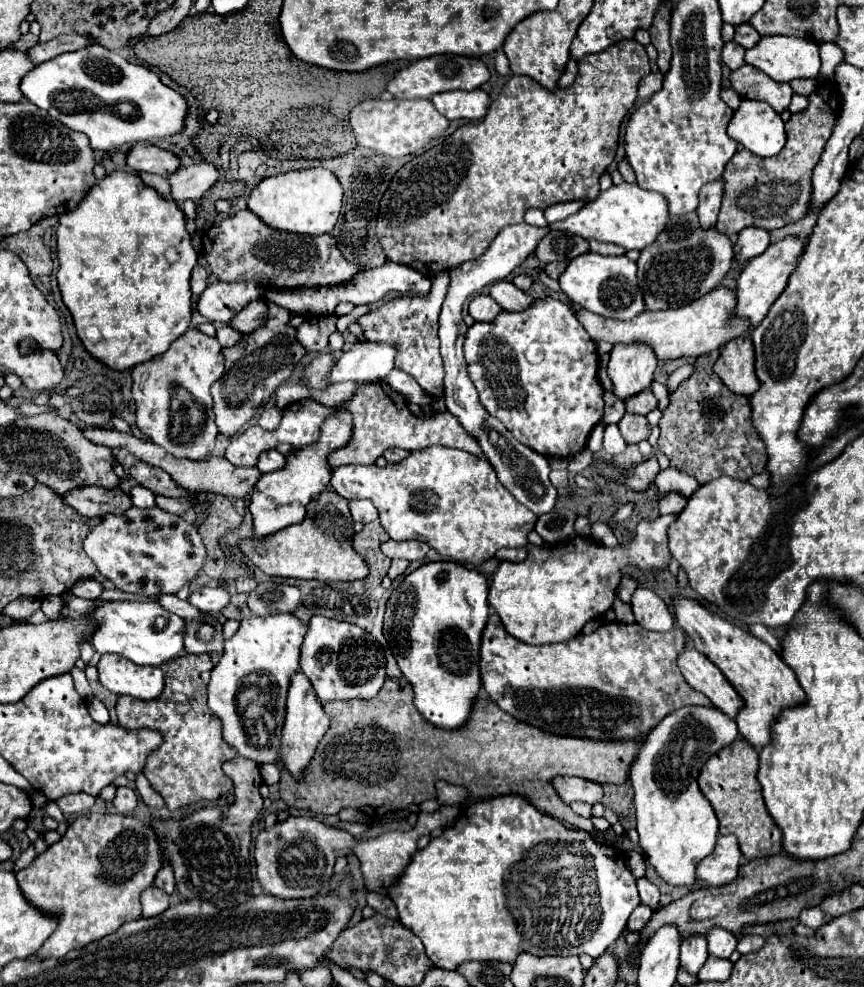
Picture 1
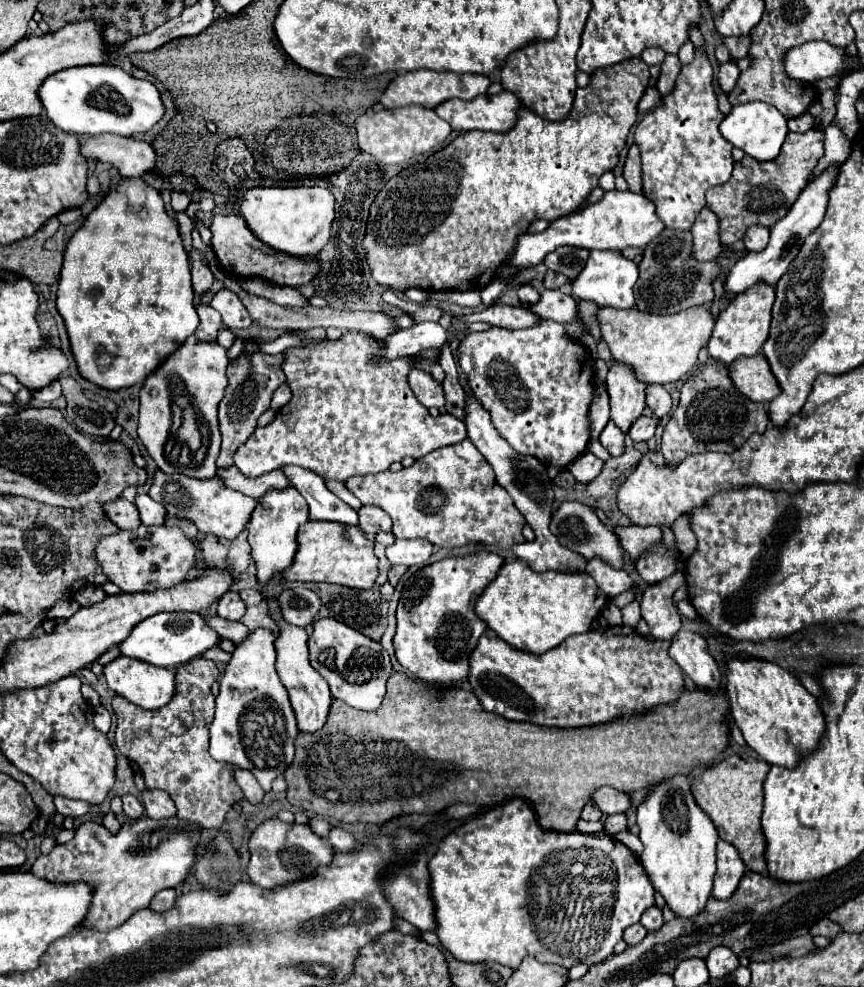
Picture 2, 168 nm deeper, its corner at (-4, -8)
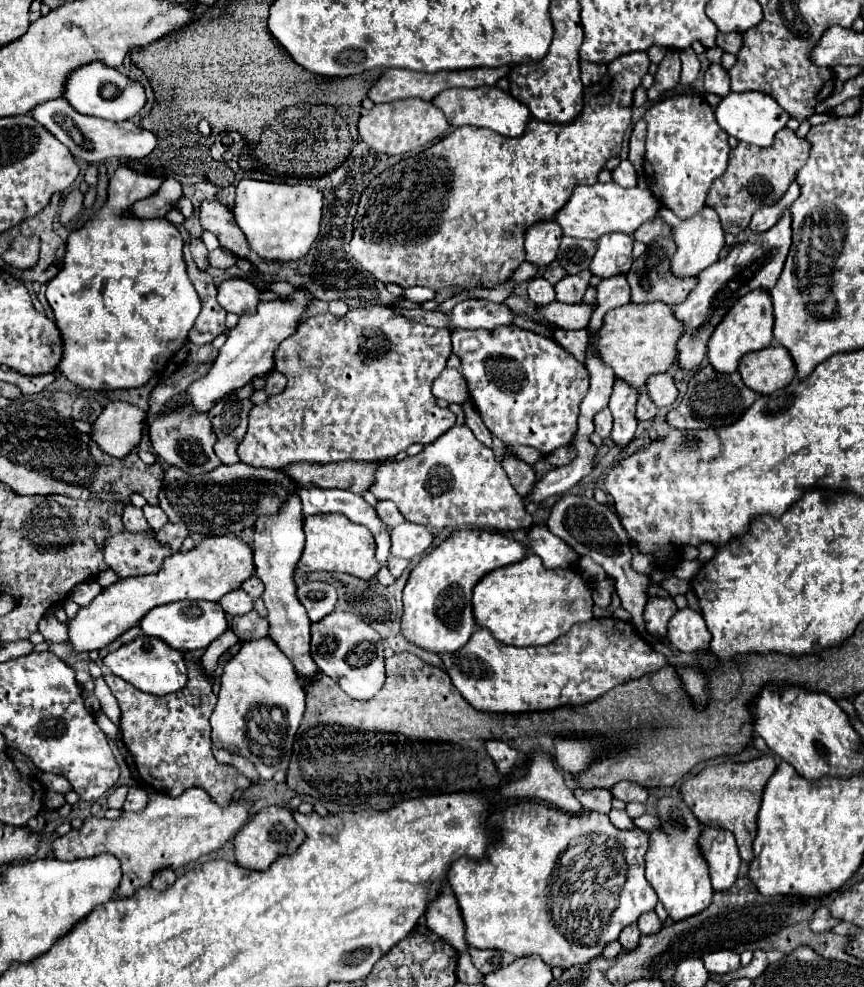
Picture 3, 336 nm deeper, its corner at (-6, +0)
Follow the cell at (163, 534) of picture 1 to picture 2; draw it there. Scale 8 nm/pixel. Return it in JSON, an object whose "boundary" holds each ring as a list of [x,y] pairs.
{"boundary":[[[140,526],[138,530],[120,530],[96,546],[98,562],[122,592],[148,592],[156,588],[172,588],[180,584],[188,570],[196,564],[196,544],[178,528],[168,526]]]}

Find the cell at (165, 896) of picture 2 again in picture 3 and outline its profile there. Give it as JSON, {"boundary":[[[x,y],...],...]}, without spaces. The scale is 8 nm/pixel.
{"boundary":[[[162,870],[162,872],[158,872],[154,876],[150,888],[158,890],[158,892],[164,892],[164,888],[170,888],[174,884],[174,880],[176,880],[176,874],[172,870]]]}

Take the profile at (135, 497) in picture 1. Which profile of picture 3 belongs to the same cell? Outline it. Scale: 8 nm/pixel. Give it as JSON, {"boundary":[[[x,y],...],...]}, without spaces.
{"boundary":[[[146,504],[142,510],[144,510],[144,516],[146,516],[148,524],[150,524],[156,532],[168,522],[168,518],[166,518],[166,514],[162,512],[160,506],[150,506],[150,504]]]}

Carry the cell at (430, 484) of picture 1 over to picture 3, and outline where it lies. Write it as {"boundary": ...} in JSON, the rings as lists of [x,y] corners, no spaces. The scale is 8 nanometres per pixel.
{"boundary":[[[464,424],[450,428],[416,456],[380,462],[370,492],[378,500],[392,500],[408,522],[436,530],[478,526],[510,534],[526,528],[524,500],[494,460],[494,452],[478,442]]]}

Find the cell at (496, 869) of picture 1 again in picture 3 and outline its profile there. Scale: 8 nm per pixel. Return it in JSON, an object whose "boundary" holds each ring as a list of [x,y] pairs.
{"boundary":[[[520,802],[514,806],[508,806],[502,812],[494,812],[488,818],[488,826],[494,828],[494,836],[492,842],[488,844],[486,852],[482,858],[478,860],[470,860],[470,858],[458,858],[454,864],[450,864],[448,870],[448,882],[454,890],[454,896],[458,900],[460,912],[462,912],[462,920],[466,926],[466,942],[474,948],[492,948],[492,950],[502,950],[502,952],[510,952],[514,956],[530,956],[530,954],[538,954],[546,964],[554,966],[562,966],[562,968],[570,968],[574,964],[586,964],[592,958],[592,950],[596,950],[596,954],[600,954],[602,946],[606,946],[612,940],[618,940],[618,934],[622,932],[622,928],[626,928],[628,924],[634,924],[638,920],[640,914],[650,912],[658,898],[654,888],[650,888],[650,882],[644,876],[644,854],[648,848],[648,832],[634,828],[634,830],[618,830],[610,824],[606,814],[600,812],[586,812],[586,814],[566,814],[562,810],[556,810],[552,806],[544,806],[544,804],[536,804],[536,802]]]}

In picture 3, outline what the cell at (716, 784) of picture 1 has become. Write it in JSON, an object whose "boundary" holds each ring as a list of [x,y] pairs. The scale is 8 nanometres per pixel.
{"boundary":[[[760,756],[750,762],[724,762],[718,766],[708,766],[698,772],[694,778],[686,778],[682,784],[682,794],[688,808],[696,814],[696,818],[704,826],[726,828],[736,836],[736,844],[740,850],[740,858],[750,862],[752,844],[756,836],[756,816],[760,810],[762,790],[768,778],[776,770],[776,760],[772,756]]]}

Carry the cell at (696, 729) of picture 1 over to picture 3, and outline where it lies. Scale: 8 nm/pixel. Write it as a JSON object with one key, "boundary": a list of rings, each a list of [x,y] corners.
{"boundary":[[[662,796],[656,804],[656,814],[660,820],[660,828],[648,832],[648,852],[646,852],[646,878],[650,886],[656,890],[658,900],[664,904],[668,910],[668,916],[672,920],[684,920],[688,916],[694,916],[702,912],[710,900],[712,900],[712,884],[710,884],[710,874],[706,868],[706,858],[702,856],[702,848],[698,848],[698,836],[702,834],[702,824],[698,818],[690,812],[682,796]]]}

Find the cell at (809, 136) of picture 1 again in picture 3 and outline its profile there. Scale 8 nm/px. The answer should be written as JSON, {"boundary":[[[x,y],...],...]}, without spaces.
{"boundary":[[[782,128],[770,148],[758,148],[740,142],[730,152],[728,170],[722,174],[722,178],[716,178],[712,182],[706,200],[706,204],[718,212],[724,232],[728,234],[742,232],[750,224],[750,216],[760,206],[776,204],[788,190],[790,182],[794,182],[798,168],[802,168],[802,164],[806,164],[808,158],[810,158],[810,142],[806,138],[798,138],[796,132],[790,128]]]}

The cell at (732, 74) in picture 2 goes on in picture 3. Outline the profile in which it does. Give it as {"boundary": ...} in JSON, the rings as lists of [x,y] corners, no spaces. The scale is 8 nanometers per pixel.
{"boundary":[[[710,64],[710,68],[704,74],[704,86],[706,86],[706,92],[726,96],[730,92],[730,74],[728,74],[728,70],[722,70],[722,64]]]}

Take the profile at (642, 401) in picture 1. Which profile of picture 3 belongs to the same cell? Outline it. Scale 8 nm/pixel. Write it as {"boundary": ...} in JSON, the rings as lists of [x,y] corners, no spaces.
{"boundary":[[[668,372],[650,376],[648,382],[646,382],[646,392],[648,392],[648,396],[652,398],[652,402],[658,408],[670,406],[676,400],[676,396],[678,396],[678,390],[674,386],[674,378]]]}

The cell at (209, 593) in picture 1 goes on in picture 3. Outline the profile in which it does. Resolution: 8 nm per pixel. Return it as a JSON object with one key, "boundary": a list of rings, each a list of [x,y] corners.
{"boundary":[[[242,588],[228,592],[226,596],[222,596],[222,600],[218,604],[230,616],[242,616],[242,614],[248,614],[252,610],[252,598]]]}

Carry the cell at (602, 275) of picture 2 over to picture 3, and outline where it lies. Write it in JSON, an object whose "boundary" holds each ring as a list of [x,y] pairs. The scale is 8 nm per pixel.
{"boundary":[[[608,232],[598,240],[598,250],[592,258],[590,272],[602,280],[628,274],[628,268],[634,262],[632,256],[634,240],[620,232]]]}

